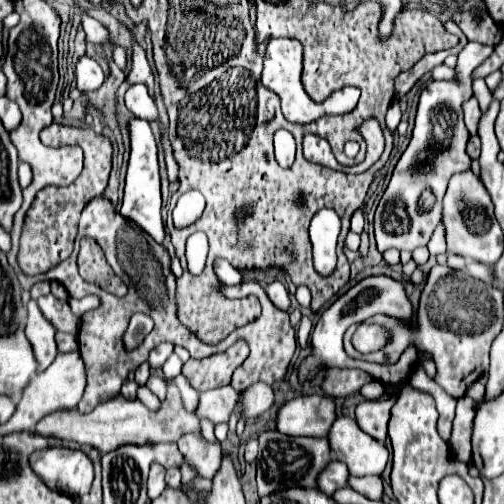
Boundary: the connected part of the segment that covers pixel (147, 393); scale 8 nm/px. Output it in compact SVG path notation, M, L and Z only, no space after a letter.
M139 386L139 388L137 388L137 400L143 402L143 404L145 404L147 408L151 408L151 410L155 410L155 408L161 406L159 398L157 398L147 386Z

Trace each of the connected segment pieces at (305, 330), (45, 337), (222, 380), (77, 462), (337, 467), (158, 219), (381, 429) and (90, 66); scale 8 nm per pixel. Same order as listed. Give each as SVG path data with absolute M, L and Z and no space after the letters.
M302 317L297 331L297 340L301 348L306 348L308 346L308 339L312 328L313 324L310 319L307 317Z
M29 300L27 304L29 308L29 316L27 316L27 340L33 346L35 352L35 360L39 364L37 372L43 372L57 356L57 344L53 340L55 336L55 328L51 328L51 324L47 324L47 320L43 320L43 314L37 308L37 300Z
M237 340L225 354L213 354L207 360L189 360L183 366L183 374L197 390L227 386L231 382L233 370L243 364L249 354L249 346L245 340Z
M45 448L31 456L31 466L49 488L69 496L83 496L91 488L93 464L81 450Z
M331 460L317 476L317 488L321 492L325 492L327 496L331 496L337 488L343 488L347 486L347 478L349 478L349 472L347 472L347 466L345 464L339 464L339 460Z
M135 118L129 124L131 132L131 156L129 156L129 168L127 168L127 184L125 184L125 196L121 214L129 220L133 220L137 226L147 230L147 234L155 238L159 244L165 240L165 228L162 219L162 194L161 179L159 174L159 163L157 160L157 146L153 132L149 128L147 120Z
M391 394L381 400L363 400L355 408L355 418L357 424L363 432L367 432L371 438L385 442L387 438L387 422L389 422L389 412L391 406L395 404L397 394Z
M87 56L79 58L75 74L77 74L77 88L83 92L85 90L97 90L105 80L101 66L93 58L87 58Z

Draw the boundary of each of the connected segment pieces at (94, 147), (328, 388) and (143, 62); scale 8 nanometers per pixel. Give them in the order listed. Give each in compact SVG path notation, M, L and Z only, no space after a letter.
M53 122L51 126L41 130L41 142L52 148L67 146L67 144L79 144L85 152L85 166L83 166L83 172L79 174L79 178L71 186L43 188L35 196L31 208L25 212L25 224L23 224L23 232L21 232L21 250L19 250L19 268L27 274L47 272L49 268L57 266L71 254L75 234L77 234L79 214L83 212L83 208L87 206L87 202L91 198L103 196L103 192L107 188L107 180L109 180L109 172L111 172L111 156L113 156L109 138L103 134L95 134L91 128L73 128L73 126Z
M325 368L321 390L333 398L345 398L357 392L363 384L373 378L363 370L341 370L341 368Z
M135 36L131 38L133 42L133 52L131 52L131 70L129 70L129 76L126 77L126 82L130 85L137 84L143 81L143 84L147 84L151 96L153 96L153 72L151 72L151 66L145 58L145 50L141 48L141 44L135 40Z

